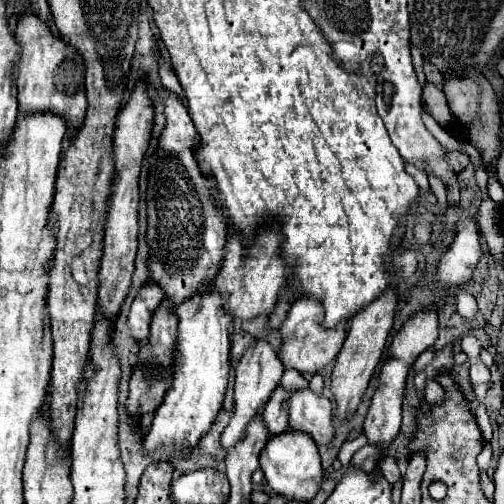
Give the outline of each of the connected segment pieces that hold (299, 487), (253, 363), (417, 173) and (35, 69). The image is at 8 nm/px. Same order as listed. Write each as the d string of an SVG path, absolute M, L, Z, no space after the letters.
M287 430L287 434L281 434L277 438L269 438L265 450L261 452L259 464L261 464L261 470L265 474L267 486L275 494L281 494L285 498L309 502L317 494L321 480L323 480L319 452L317 452L313 438L309 438L309 434Z
M257 340L245 352L245 356L239 360L235 372L237 372L237 378L235 378L235 396L233 396L233 416L231 416L227 428L221 434L221 448L225 452L231 450L239 440L245 438L249 422L265 408L269 396L279 386L279 380L281 380L285 368L281 366L281 362L277 358L277 352L265 340Z
M407 163L405 164L405 169L408 174L413 176L415 182L417 182L417 185L423 192L430 192L428 176L425 172L421 172L421 170L415 168L415 166L413 166L412 164Z
M25 14L17 22L15 30L17 44L21 46L21 62L17 68L17 90L19 90L19 114L57 114L65 120L67 128L77 130L85 118L87 98L85 98L85 66L81 56L69 48L59 36L51 32L37 16Z

